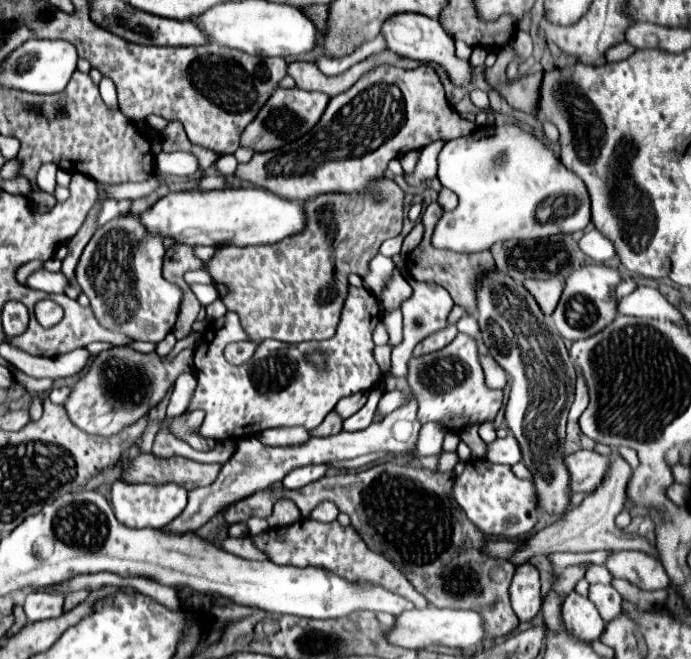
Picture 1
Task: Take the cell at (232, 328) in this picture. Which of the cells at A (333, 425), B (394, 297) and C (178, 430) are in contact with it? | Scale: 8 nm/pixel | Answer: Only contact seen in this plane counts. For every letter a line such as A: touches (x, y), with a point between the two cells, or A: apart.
A: touches (322, 420)
B: touches (379, 305)
C: touches (201, 423)

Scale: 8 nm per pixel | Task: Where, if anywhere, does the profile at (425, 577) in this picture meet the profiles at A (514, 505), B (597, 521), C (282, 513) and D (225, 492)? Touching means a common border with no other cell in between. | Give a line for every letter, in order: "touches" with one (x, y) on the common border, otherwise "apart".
A: touches (464, 511)
B: touches (511, 563)
C: touches (286, 499)
D: touches (250, 495)

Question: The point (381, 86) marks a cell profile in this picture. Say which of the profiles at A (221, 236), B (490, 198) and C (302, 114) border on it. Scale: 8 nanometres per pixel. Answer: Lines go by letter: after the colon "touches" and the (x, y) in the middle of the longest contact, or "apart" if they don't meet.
A: touches (276, 194)
B: touches (463, 135)
C: touches (301, 135)

